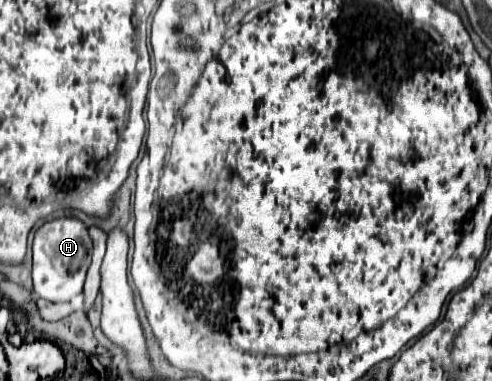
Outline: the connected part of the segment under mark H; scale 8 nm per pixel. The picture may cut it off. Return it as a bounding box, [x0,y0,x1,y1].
[34,213,90,303]

